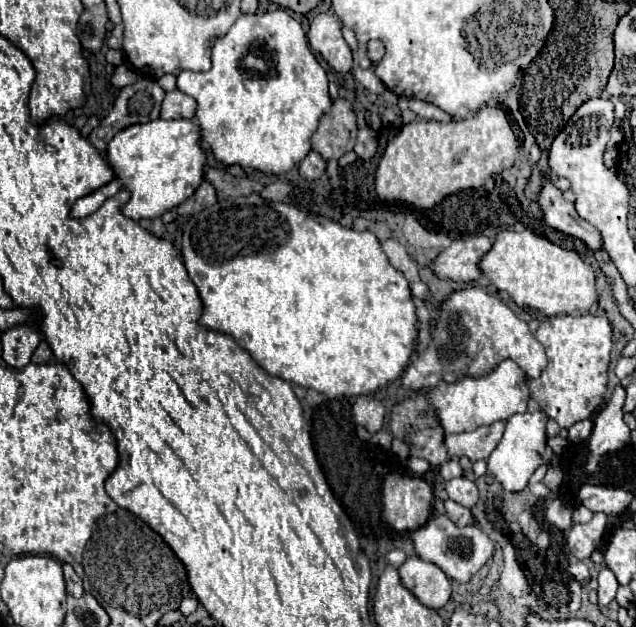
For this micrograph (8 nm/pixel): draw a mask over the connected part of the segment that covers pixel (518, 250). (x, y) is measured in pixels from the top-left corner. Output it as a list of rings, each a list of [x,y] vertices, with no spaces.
[[[530,230],[498,232],[492,250],[480,262],[480,270],[498,290],[506,290],[518,306],[528,306],[544,316],[590,312],[598,302],[592,268],[576,252],[560,248]]]

